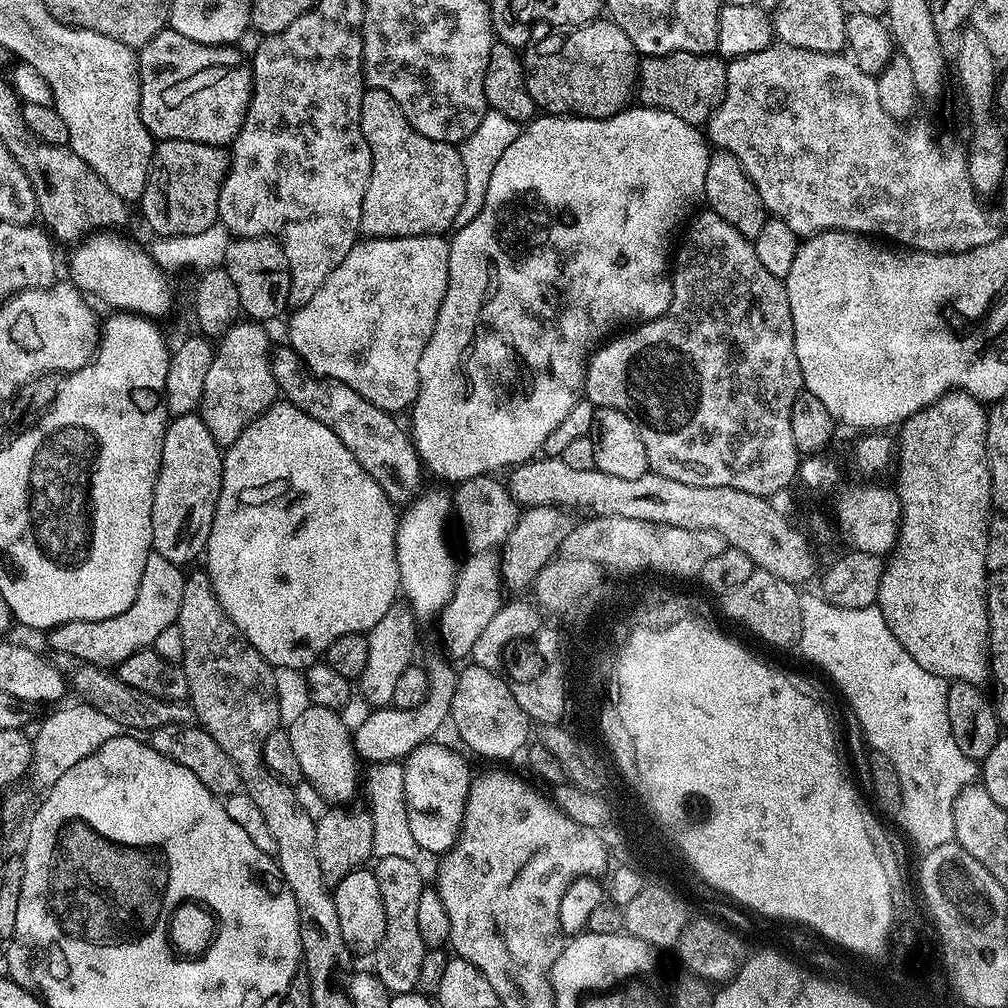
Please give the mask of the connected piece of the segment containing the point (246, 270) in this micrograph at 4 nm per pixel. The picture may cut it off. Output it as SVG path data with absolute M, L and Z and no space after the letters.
M242 236L233 239L223 265L238 289L240 311L249 321L269 322L289 307L290 266L279 240L270 236Z

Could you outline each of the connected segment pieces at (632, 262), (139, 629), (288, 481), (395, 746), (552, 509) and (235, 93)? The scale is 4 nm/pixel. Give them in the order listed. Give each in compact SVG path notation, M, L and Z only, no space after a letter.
M629 106L623 112L614 114L605 120L587 120L581 116L549 116L547 114L540 114L521 127L518 138L514 138L512 145L502 154L502 159L494 165L494 175L490 178L490 186L486 190L486 202L482 206L482 210L478 210L478 218L474 218L474 222L470 222L466 226L455 229L454 235L456 237L451 237L450 240L450 278L448 279L446 298L442 298L442 306L438 310L438 318L434 322L434 330L430 334L430 342L426 342L426 350L422 350L422 358L418 358L420 389L416 395L416 403L410 409L410 415L413 416L410 436L416 445L421 461L427 467L429 464L436 471L444 472L446 479L452 480L451 482L459 482L469 480L475 476L499 473L499 468L506 468L508 470L513 466L529 463L543 449L546 442L546 434L551 434L558 427L558 422L562 422L562 418L566 418L569 410L582 399L584 379L588 373L588 361L597 345L609 334L615 333L625 326L645 324L647 320L656 320L659 316L665 316L668 313L668 307L672 301L672 277L670 275L670 253L674 248L674 240L672 244L672 231L680 223L683 225L697 211L696 203L699 205L703 201L704 187L706 186L706 166L708 165L709 155L709 141L706 139L705 133L697 125L690 122L682 122L682 118L657 108Z
M149 552L134 602L130 602L130 606L122 610L122 614L114 614L114 618L62 622L47 629L46 636L52 647L51 651L55 654L70 654L82 662L112 670L117 664L126 662L130 654L138 654L138 650L151 648L154 638L158 638L158 634L162 634L166 626L175 624L178 618L186 579L185 573L180 572L183 572L181 565L166 562L166 558L162 558L157 552Z
M287 402L271 404L261 416L249 422L246 430L242 430L240 437L223 453L223 458L220 497L206 549L206 571L214 586L214 594L222 610L226 610L230 622L238 626L238 630L250 642L250 646L254 646L254 650L258 650L258 654L262 654L262 658L266 658L268 664L277 670L307 670L323 657L334 638L342 638L342 634L355 632L367 634L376 625L378 618L382 618L382 614L386 614L386 610L390 610L390 606L397 603L400 592L400 567L396 557L397 509L382 490L382 486L378 486L378 482L370 478L370 474L366 474L362 466L358 466L354 454L350 454L350 450L342 446L342 438L338 438L334 430L322 426L322 422L314 422L310 414Z
M444 660L427 661L428 693L418 706L410 710L401 708L375 709L371 714L372 728L366 725L355 725L354 743L356 754L364 762L400 762L411 754L418 746L429 743L432 736L443 724L449 723L454 702L454 686L456 685L457 669L451 668Z
M537 504L521 511L514 530L502 545L501 575L507 587L531 589L535 585L536 575L559 553L566 534L570 534L574 517L568 512L571 511L554 504Z
M163 28L146 46L139 49L140 117L146 130L157 141L185 140L217 146L231 145L242 130L246 110L252 101L252 65L236 46L190 42L172 28Z

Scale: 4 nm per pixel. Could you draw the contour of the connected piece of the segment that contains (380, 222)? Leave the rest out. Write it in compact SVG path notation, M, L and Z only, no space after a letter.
M377 88L364 89L360 125L366 138L366 146L370 146L372 155L370 182L366 186L366 198L362 198L361 233L365 237L378 240L447 233L462 207L462 198L466 198L466 170L462 170L459 147L446 142L434 142L434 138L418 134L418 130L414 130L414 126L410 126L410 122L402 114L398 102L394 102L390 94Z

